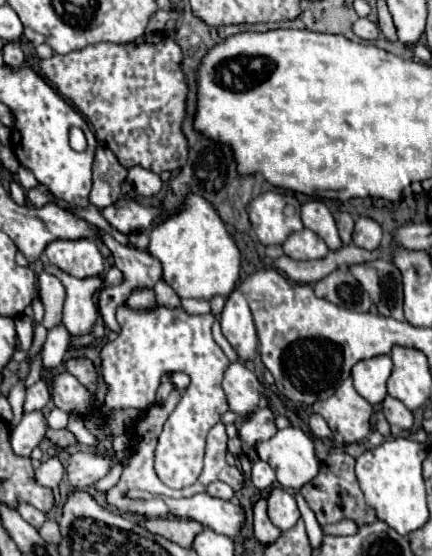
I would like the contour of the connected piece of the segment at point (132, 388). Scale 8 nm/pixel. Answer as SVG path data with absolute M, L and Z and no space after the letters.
M120 305L116 309L116 319L120 325L120 333L112 343L106 343L102 347L102 375L104 381L108 383L108 393L106 393L106 407L110 409L150 409L154 405L154 397L156 397L156 389L160 385L162 375L168 373L188 373L190 375L190 385L188 389L182 393L180 405L174 409L174 413L170 415L170 421L164 425L164 431L158 439L158 447L156 447L156 473L162 479L162 483L166 483L172 489L182 489L192 485L200 473L202 473L202 465L204 465L204 447L206 447L206 435L210 425L216 425L220 421L220 415L224 411L228 411L228 401L226 395L222 391L222 375L226 371L226 365L230 363L228 357L222 353L222 349L216 345L216 341L212 339L212 323L214 323L214 315L206 313L206 315L188 315L182 307L154 307L154 309L146 309L146 311L134 311L126 305Z

